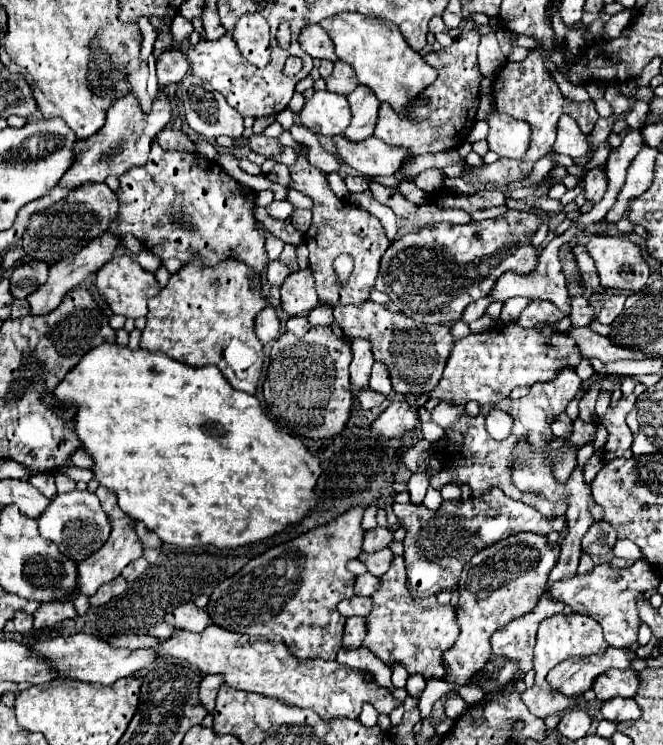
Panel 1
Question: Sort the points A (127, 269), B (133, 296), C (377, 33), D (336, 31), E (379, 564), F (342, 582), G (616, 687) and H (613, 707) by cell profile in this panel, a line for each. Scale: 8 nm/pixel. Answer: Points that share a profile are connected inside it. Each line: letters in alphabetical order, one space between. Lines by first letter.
A B
C D
E
F
G
H

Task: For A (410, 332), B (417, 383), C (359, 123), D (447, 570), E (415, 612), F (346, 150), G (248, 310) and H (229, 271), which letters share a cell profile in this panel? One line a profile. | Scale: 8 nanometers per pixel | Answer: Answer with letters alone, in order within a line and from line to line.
A B
C
D
E
F
G H

